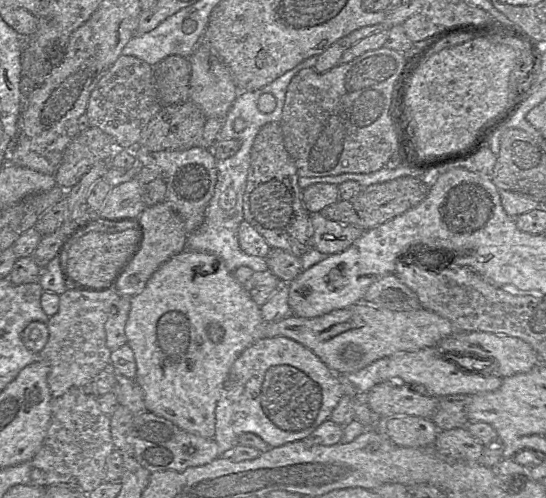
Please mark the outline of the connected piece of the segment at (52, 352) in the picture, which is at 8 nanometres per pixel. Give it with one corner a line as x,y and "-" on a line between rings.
66,283
67,289
59,295
58,311
47,320
48,340
38,353
39,358
49,367
47,382
53,398
62,396
71,388
92,381
101,371
110,368
110,350
106,346
104,325
110,314
109,289
103,293
90,293
72,290

